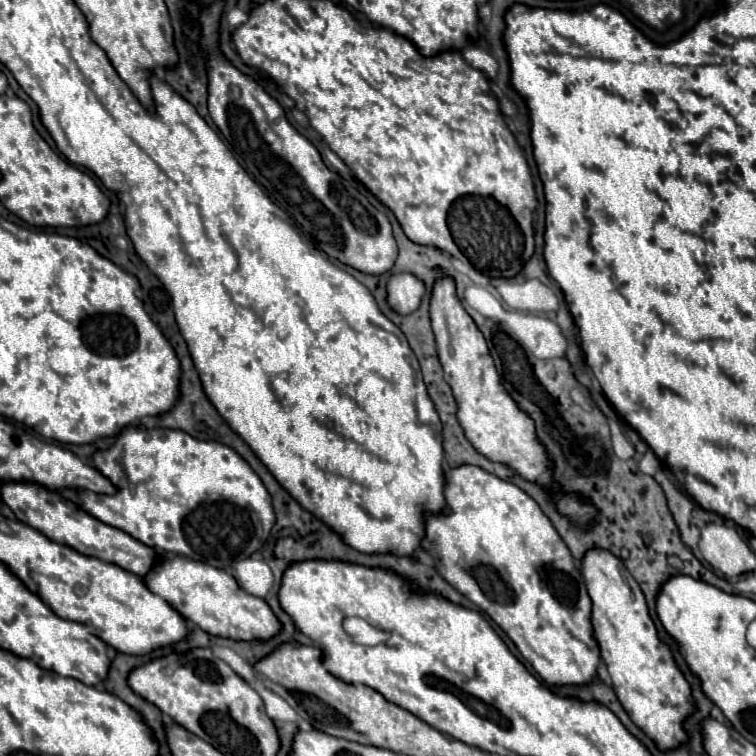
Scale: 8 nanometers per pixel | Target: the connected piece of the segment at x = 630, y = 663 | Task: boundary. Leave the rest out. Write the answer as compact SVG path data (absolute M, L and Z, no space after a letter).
M590 550L582 560L582 576L592 598L594 638L612 676L614 690L632 722L654 740L660 752L676 750L688 740L684 720L696 712L688 680L680 672L672 650L658 638L648 604L638 582L608 550Z

